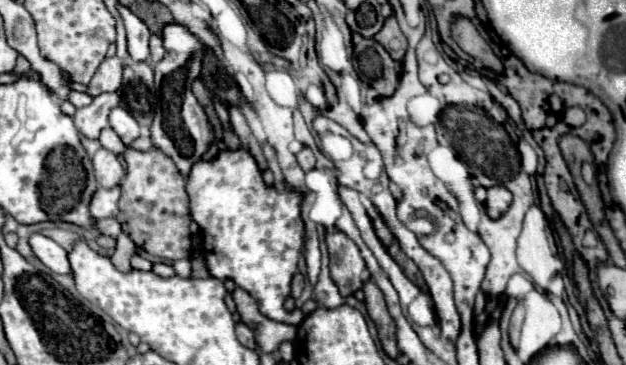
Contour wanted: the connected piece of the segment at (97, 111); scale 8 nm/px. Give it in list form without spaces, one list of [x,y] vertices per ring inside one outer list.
[[[99,94],[93,98],[93,102],[85,108],[77,108],[73,120],[75,126],[87,136],[87,138],[99,138],[101,130],[109,126],[109,112],[119,104],[119,94]]]

